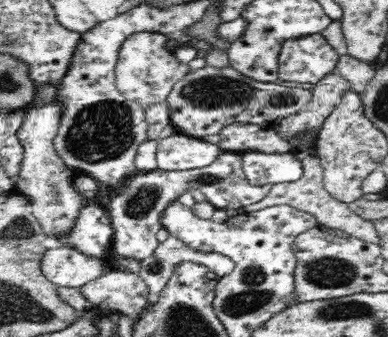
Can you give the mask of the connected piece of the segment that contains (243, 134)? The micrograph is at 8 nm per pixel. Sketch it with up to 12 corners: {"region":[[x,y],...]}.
{"region":[[233,123],[219,133],[224,152],[286,153],[275,129]]}

